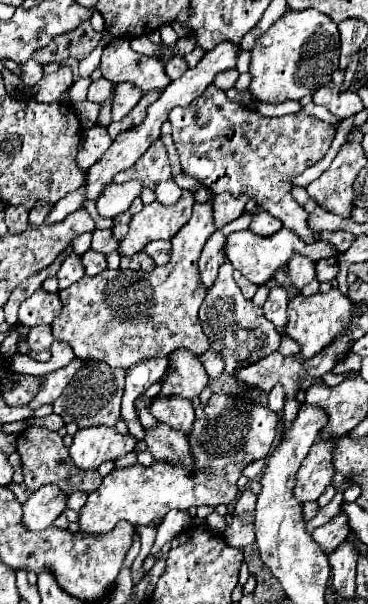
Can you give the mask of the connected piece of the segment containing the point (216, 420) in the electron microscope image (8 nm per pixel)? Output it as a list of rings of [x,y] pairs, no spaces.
[[[247,391],[245,395],[241,395],[241,393],[211,395],[211,399],[205,405],[199,405],[195,409],[195,423],[191,427],[191,433],[187,435],[191,455],[195,461],[195,471],[191,471],[183,465],[169,465],[165,461],[153,461],[149,467],[135,463],[133,467],[127,467],[127,469],[113,469],[103,479],[101,487],[89,495],[85,507],[79,513],[81,533],[103,535],[103,533],[109,533],[119,521],[129,521],[135,527],[151,525],[159,517],[165,517],[171,509],[191,509],[191,507],[199,507],[199,505],[217,507],[221,503],[229,505],[231,501],[235,501],[239,497],[237,479],[241,477],[241,471],[249,463],[253,463],[257,459],[265,459],[271,453],[281,419],[283,419],[283,409],[271,411],[267,405],[267,397],[263,397],[259,391]]]

